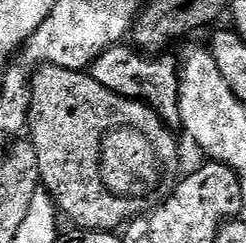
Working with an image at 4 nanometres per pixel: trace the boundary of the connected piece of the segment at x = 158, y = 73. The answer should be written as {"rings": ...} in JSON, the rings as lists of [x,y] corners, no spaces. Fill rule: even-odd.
{"rings":[[[127,44],[111,45],[92,65],[90,76],[102,87],[120,97],[129,97],[131,101],[143,101],[164,120],[169,129],[181,128],[178,95],[180,94],[180,71],[177,62],[160,61],[164,59],[140,59],[132,65],[133,50]]]}

